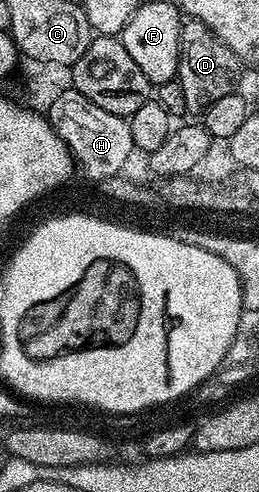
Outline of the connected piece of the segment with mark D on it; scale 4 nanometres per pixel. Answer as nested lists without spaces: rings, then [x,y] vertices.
[[[188,20],[180,27],[180,59],[176,69],[175,81],[178,83],[178,98],[190,113],[203,115],[204,111],[214,104],[214,100],[222,100],[222,96],[233,93],[237,89],[236,81],[240,78],[242,63],[240,58],[230,52],[227,44],[218,37],[210,27],[195,20]]]

